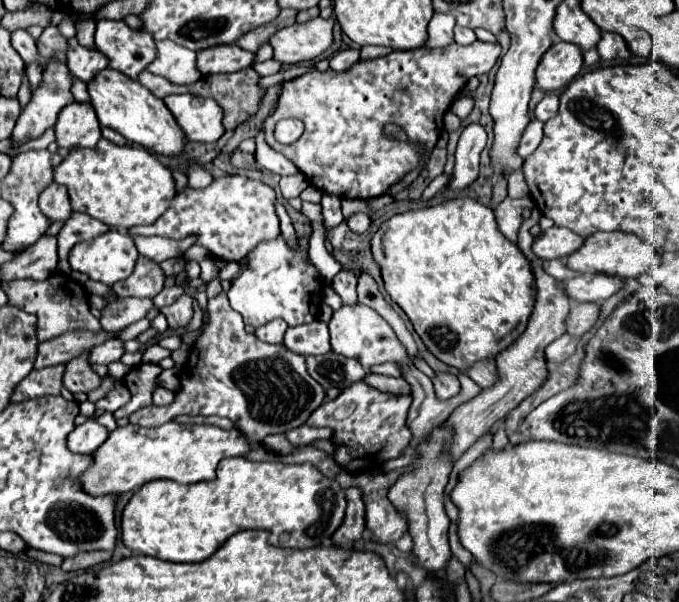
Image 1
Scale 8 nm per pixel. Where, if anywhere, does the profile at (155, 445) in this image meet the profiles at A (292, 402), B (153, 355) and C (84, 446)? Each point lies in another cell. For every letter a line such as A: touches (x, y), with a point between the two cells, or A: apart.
A: touches (150, 426)
B: apart
C: touches (102, 444)

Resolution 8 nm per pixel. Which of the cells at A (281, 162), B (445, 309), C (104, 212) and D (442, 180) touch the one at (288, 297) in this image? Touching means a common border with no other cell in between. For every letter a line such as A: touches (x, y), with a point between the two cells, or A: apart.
A: apart
B: apart
C: apart
D: apart

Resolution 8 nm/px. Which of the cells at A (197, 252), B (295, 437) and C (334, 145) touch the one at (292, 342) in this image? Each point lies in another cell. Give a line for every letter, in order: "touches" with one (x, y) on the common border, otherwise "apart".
A: apart
B: apart
C: apart

